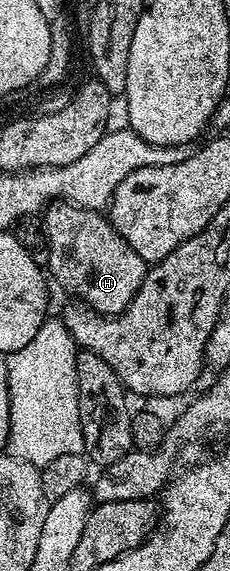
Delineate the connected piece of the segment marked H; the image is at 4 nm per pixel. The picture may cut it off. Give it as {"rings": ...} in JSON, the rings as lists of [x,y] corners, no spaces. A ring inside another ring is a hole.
{"rings":[[[60,201],[46,208],[41,218],[41,230],[49,253],[45,267],[50,278],[55,278],[71,297],[86,303],[98,315],[121,314],[147,276],[149,265],[139,256],[137,249],[117,233],[106,214],[97,211]]]}

